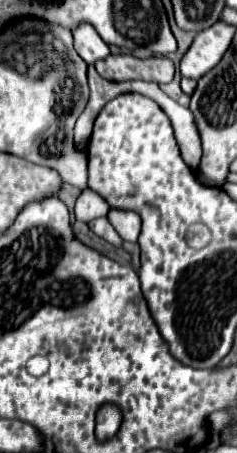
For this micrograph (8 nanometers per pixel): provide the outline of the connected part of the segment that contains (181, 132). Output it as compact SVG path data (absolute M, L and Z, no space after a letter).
M127 81L127 83L119 83L119 85L121 85L119 93L129 93L129 91L143 93L143 95L151 97L171 117L171 123L175 129L175 139L179 143L183 159L187 165L191 165L193 171L197 171L197 165L201 161L201 137L199 137L199 129L197 129L193 113L187 107L179 105L169 95L165 95L157 83Z

